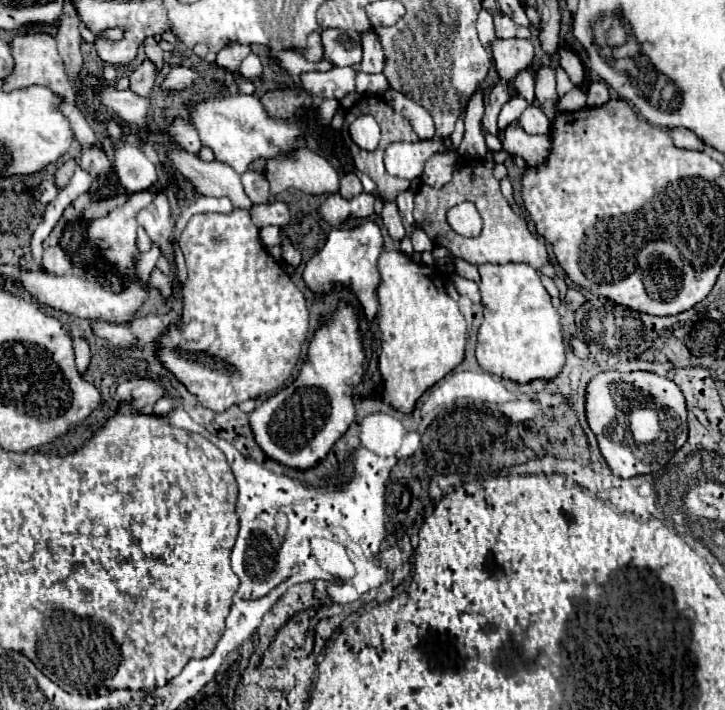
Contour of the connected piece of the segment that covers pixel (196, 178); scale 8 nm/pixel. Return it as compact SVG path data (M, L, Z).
M174 150L166 156L202 196L226 196L232 200L234 208L244 210L250 210L254 206L254 202L244 194L240 176L228 164L222 164L218 160L202 162L196 154L190 154L186 150Z

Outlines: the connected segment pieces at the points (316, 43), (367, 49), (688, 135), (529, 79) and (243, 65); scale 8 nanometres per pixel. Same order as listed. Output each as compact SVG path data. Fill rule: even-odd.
M312 32L308 36L308 46L304 50L304 58L310 60L310 62L322 60L322 42L320 42L320 34L318 32Z
M374 30L362 32L362 62L360 70L366 74L376 74L382 72L384 68L384 54L380 46L380 38Z
M672 128L670 136L672 136L674 144L678 144L678 148L688 148L688 150L702 150L704 148L704 142L688 128Z
M528 68L518 72L518 76L514 78L514 88L516 88L518 96L532 102L534 100L534 74Z
M248 54L242 62L240 62L240 68L238 72L250 80L260 80L262 78L262 64L260 64L260 58L256 54Z

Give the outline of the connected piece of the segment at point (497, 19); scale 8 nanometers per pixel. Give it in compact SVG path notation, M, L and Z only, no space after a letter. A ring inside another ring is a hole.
M494 14L494 28L498 38L530 38L530 30L516 24L508 14Z

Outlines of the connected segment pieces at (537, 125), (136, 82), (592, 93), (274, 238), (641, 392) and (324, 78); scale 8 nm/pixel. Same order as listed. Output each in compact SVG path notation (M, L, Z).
M528 106L522 112L520 124L522 124L522 130L528 132L528 134L548 134L550 132L548 116L540 108L536 108L536 106Z
M144 60L132 74L130 74L130 88L140 94L140 96L148 96L156 84L156 66L152 60Z
M592 82L590 88L588 88L588 106L602 106L610 100L610 92L608 92L608 86L604 82Z
M278 226L260 228L260 240L264 246L280 246L280 228Z
M604 372L586 390L586 418L598 438L600 452L620 478L660 470L686 442L686 404L680 388L652 372Z
M352 66L332 68L328 72L308 72L300 76L300 84L304 90L314 94L316 98L336 98L342 100L344 96L356 92L354 86L356 70Z

